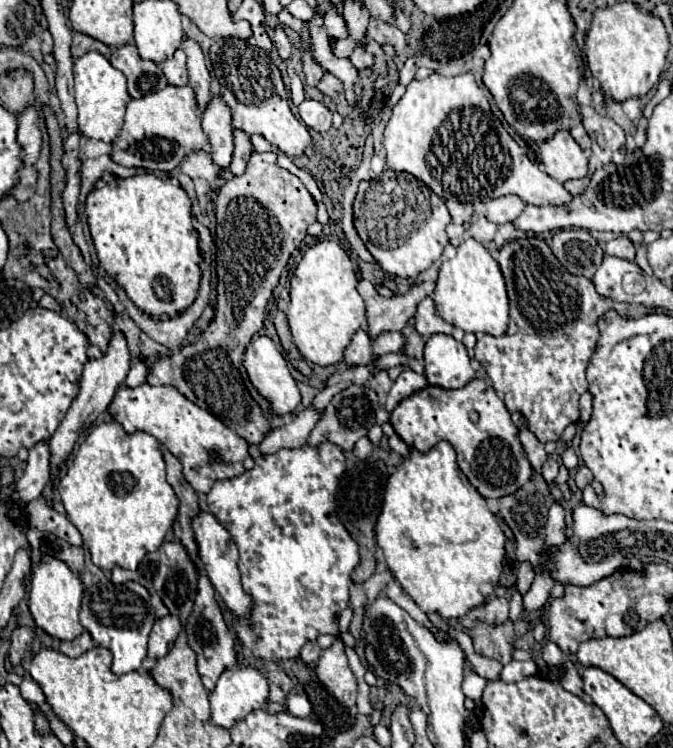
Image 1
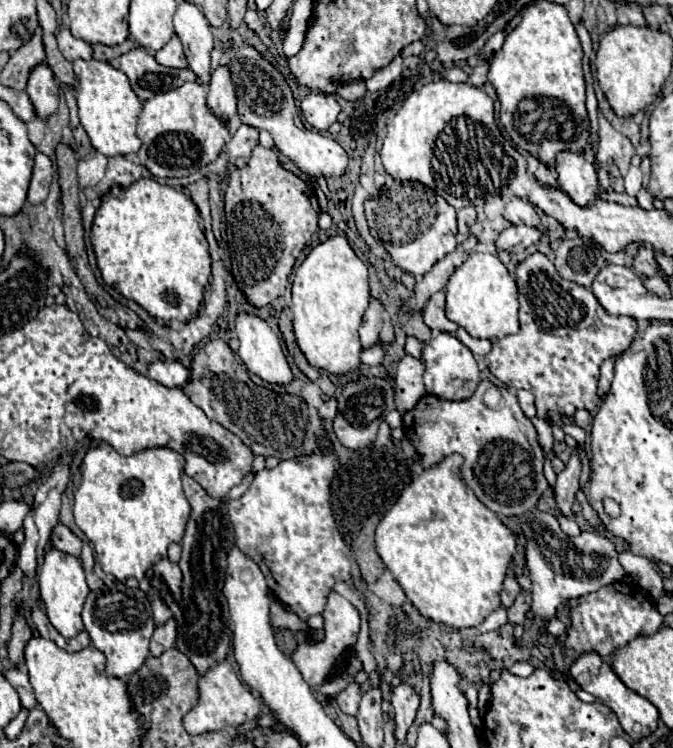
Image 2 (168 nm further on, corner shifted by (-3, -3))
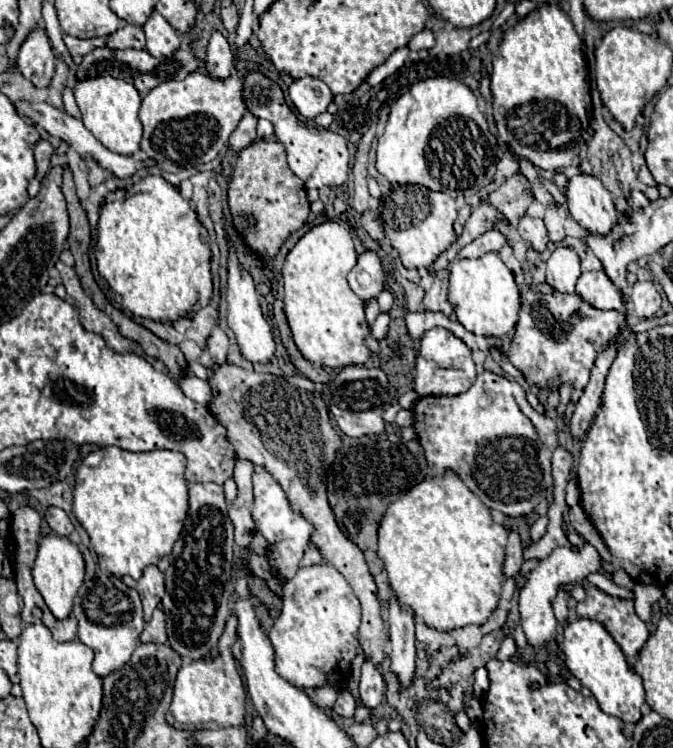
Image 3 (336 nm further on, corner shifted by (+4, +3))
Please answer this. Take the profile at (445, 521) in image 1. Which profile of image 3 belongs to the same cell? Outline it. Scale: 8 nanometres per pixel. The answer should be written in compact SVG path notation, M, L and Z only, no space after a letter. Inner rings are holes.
M452 470L412 486L412 490L388 506L378 528L378 556L384 562L396 598L436 630L452 630L468 624L480 626L490 618L492 610L498 606L504 582L502 562L506 542L508 530L492 520L490 510Z

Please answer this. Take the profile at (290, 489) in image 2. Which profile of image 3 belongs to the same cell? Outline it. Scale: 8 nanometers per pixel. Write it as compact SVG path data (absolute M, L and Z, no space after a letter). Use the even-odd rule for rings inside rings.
M268 472L254 474L252 482L254 482L252 520L256 524L256 532L260 532L268 542L268 560L270 560L272 572L282 582L288 582L290 578L296 576L298 564L304 556L304 550L312 546L310 538L314 534L314 526L302 514L296 514L296 510L292 510L282 486Z

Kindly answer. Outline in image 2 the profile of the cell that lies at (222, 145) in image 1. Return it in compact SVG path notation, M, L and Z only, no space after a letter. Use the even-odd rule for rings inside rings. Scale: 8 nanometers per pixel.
M219 66L209 80L209 96L207 106L221 118L231 120L231 116L237 112L235 108L235 88L231 82L229 66Z

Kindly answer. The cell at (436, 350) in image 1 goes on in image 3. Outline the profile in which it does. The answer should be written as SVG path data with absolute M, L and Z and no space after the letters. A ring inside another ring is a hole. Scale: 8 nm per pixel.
M432 328L422 336L420 350L416 356L416 378L414 390L418 396L456 396L466 392L476 380L470 348L456 338L450 330Z

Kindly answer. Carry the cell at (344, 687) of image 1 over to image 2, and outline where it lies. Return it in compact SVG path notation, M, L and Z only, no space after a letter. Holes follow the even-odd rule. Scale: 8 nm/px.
M349 684L343 692L339 692L337 704L339 704L339 708L341 708L345 714L355 716L355 714L357 714L357 708L359 708L361 696L363 696L363 694L361 694L361 690L359 690L359 684Z

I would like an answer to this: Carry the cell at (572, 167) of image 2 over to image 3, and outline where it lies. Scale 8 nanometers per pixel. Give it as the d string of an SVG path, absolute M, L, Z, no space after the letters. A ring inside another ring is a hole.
M590 174L568 178L564 196L572 218L584 230L606 234L616 224L618 212L612 204L612 194L602 186L598 178L592 178Z

